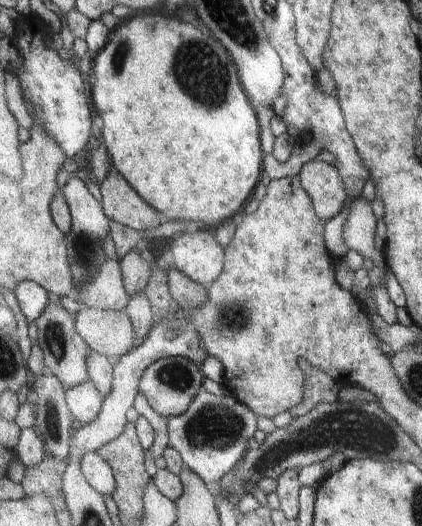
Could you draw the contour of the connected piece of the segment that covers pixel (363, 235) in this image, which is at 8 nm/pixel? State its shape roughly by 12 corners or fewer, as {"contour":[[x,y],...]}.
{"contour":[[352,200],[344,228],[349,248],[389,270],[375,248],[377,218],[371,203]]}

